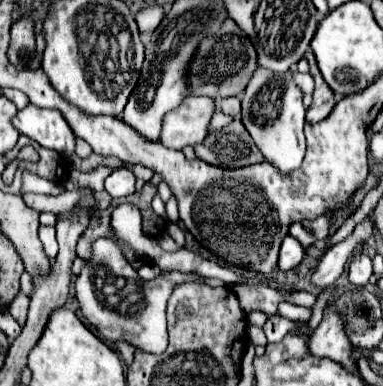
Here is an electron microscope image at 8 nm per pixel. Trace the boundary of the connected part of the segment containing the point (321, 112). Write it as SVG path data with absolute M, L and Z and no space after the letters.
M311 49L305 53L305 59L309 61L311 75L315 79L315 93L313 93L313 103L307 109L307 121L317 123L317 121L323 121L323 119L329 117L329 113L335 107L335 99L333 99L331 87L323 81L321 73L319 73L319 67L317 67L317 61L315 61L315 55L311 53Z

